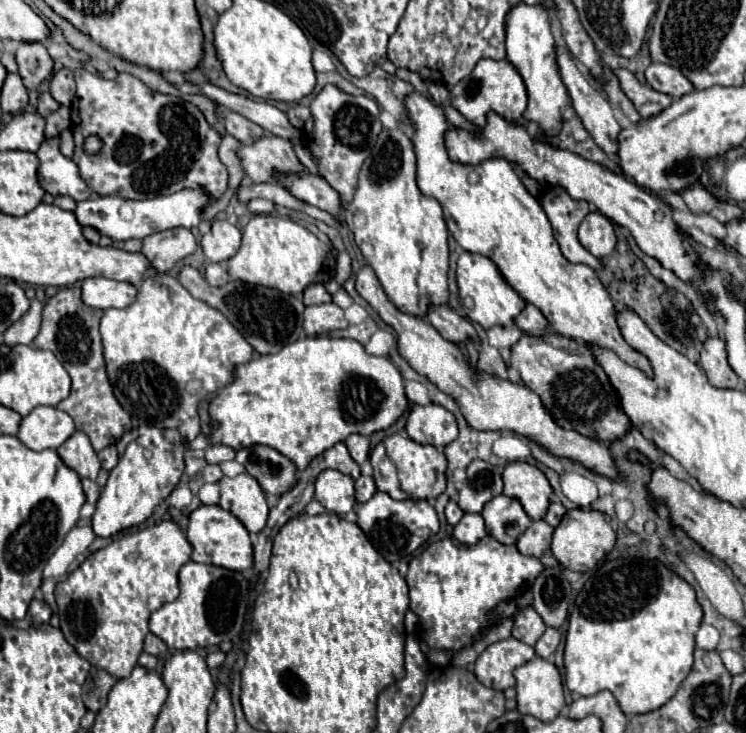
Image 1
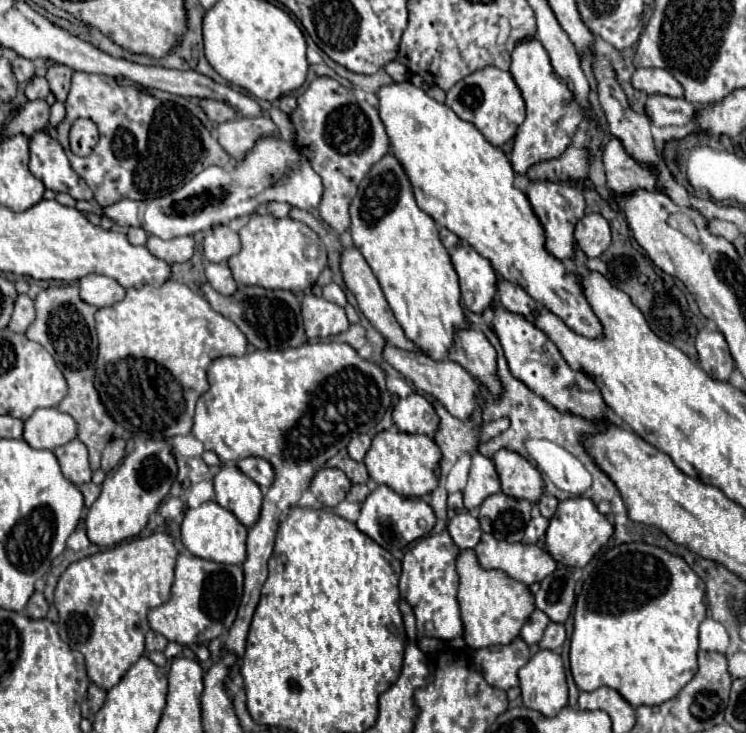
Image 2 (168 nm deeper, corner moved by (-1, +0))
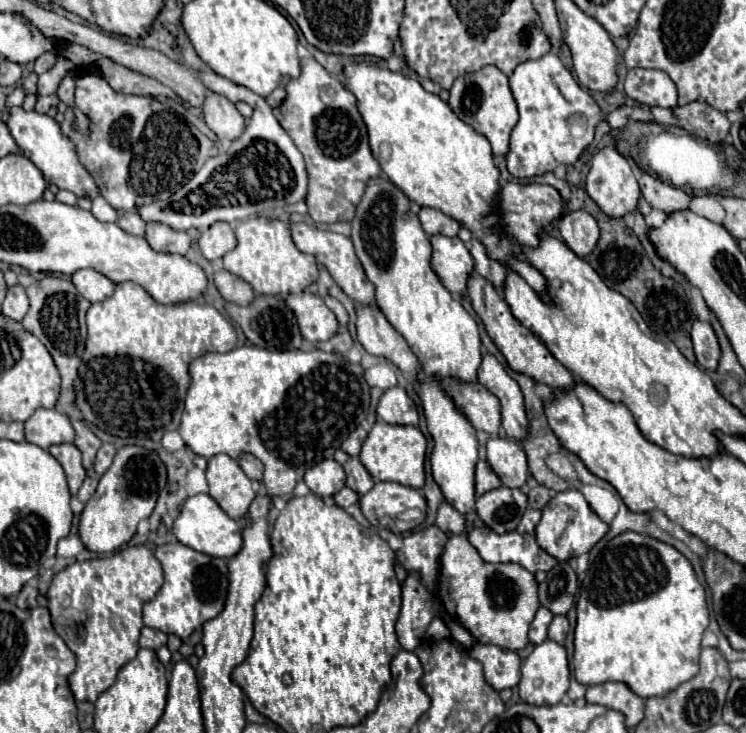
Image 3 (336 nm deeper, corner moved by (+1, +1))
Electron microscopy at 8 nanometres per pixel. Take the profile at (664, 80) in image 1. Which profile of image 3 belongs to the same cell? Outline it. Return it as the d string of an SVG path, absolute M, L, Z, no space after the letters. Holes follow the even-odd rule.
M632 68L628 70L624 88L632 100L638 100L640 104L646 104L646 106L674 108L678 100L676 84L662 70Z

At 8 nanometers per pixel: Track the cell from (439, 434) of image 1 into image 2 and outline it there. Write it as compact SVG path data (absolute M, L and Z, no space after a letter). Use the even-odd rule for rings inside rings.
M418 393L398 399L392 409L392 421L404 433L424 433L434 437L438 429L438 415L434 407Z

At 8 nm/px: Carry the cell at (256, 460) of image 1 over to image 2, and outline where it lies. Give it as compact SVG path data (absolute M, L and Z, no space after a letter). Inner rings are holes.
M246 457L236 463L242 473L246 473L250 479L254 479L260 487L270 487L274 481L272 465L260 457Z

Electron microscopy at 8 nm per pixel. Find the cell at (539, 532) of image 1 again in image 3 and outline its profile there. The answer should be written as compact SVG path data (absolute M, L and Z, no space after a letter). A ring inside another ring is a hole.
M528 508L528 512L524 512L524 516L522 516L522 522L518 526L518 532L520 534L534 534L534 530L536 530L536 526L540 522L540 516L542 516L540 510Z

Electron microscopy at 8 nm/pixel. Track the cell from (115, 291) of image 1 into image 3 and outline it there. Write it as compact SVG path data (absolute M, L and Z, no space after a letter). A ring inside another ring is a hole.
M84 268L84 270L78 270L74 276L72 276L72 284L76 286L76 290L86 298L90 300L92 304L96 302L102 302L106 300L108 296L112 296L116 284L112 280L108 280L104 274L96 272L94 268Z

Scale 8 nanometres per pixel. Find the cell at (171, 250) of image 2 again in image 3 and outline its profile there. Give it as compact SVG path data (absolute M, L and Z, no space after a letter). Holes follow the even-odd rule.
M148 224L146 240L156 252L164 254L186 254L190 250L190 236L186 232L176 232L166 224Z

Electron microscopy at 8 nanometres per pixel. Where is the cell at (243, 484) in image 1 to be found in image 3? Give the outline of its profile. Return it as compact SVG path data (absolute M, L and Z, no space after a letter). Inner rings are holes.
M224 454L214 456L208 460L206 480L210 486L210 496L228 516L240 520L248 514L256 492L252 488L252 480L244 474L236 460Z

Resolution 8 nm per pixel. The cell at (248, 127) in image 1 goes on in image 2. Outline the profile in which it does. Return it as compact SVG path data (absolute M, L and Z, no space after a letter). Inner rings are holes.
M200 99L200 109L208 115L210 121L222 123L228 119L236 117L236 111L230 109L224 101L214 101L214 99Z

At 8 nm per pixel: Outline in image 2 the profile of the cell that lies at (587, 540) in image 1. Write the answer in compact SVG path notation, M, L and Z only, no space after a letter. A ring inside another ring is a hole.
M572 497L560 501L550 525L546 529L544 547L558 563L566 567L584 567L612 537L614 529L610 521L596 509L596 505L588 497Z

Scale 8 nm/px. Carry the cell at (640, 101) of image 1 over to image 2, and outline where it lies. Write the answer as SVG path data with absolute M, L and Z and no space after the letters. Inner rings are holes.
M652 95L646 101L646 115L658 125L690 125L696 119L696 105L686 99L674 99L666 95Z

